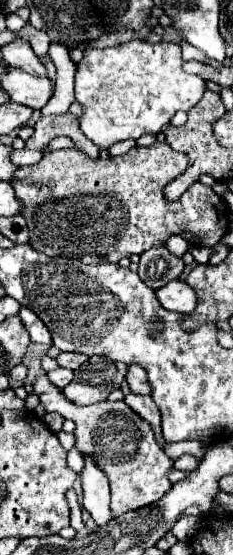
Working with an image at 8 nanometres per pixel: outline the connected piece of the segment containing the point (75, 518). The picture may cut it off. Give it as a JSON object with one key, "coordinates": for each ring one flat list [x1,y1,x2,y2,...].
{"coordinates":[[68,490,66,497,70,507,70,526,76,530,78,535,81,533,90,533,85,523,81,520,81,506,74,490]]}

